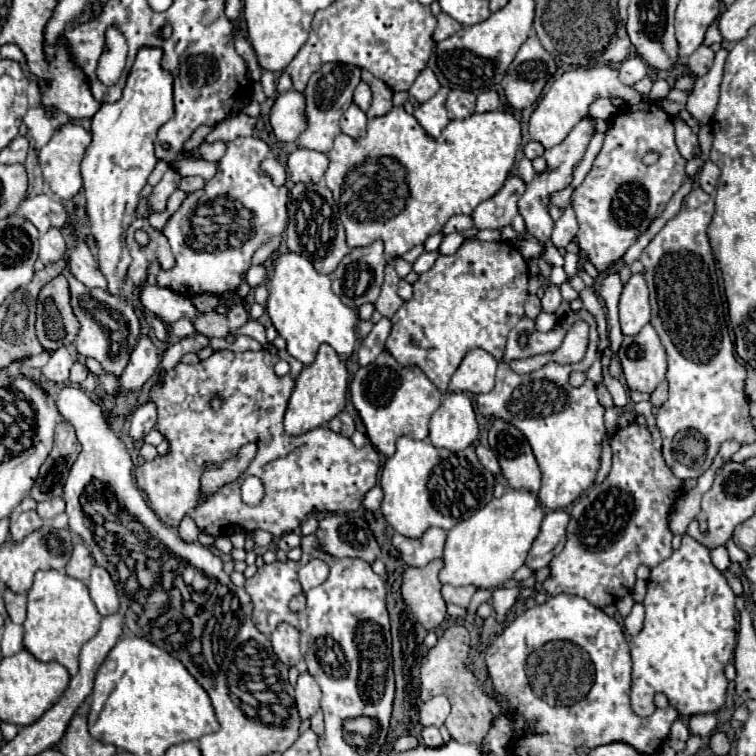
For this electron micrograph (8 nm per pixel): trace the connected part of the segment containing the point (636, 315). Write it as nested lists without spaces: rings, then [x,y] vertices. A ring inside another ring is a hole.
[[[632,275],[620,295],[620,325],[624,335],[636,335],[650,321],[648,287],[644,275]]]

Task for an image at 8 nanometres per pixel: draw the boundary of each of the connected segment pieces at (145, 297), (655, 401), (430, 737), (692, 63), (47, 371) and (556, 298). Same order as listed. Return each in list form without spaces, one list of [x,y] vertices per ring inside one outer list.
[[[144,283],[140,289],[140,301],[142,305],[152,311],[156,317],[160,317],[166,325],[186,317],[196,319],[196,307],[192,307],[192,301],[178,295],[172,289],[160,287],[160,285],[148,285]]]
[[[662,381],[662,383],[656,387],[656,391],[650,395],[650,401],[652,401],[652,405],[660,407],[666,399],[668,399],[668,383]]]
[[[424,727],[424,729],[422,729],[422,741],[424,741],[424,745],[428,745],[428,747],[442,747],[442,745],[444,745],[438,727]]]
[[[704,44],[697,49],[696,53],[692,53],[692,55],[688,57],[688,61],[686,61],[688,69],[690,69],[696,77],[706,75],[708,69],[712,67],[712,63],[714,63],[714,51]]]
[[[60,347],[50,355],[50,361],[42,367],[42,373],[54,383],[68,383],[68,373],[70,373],[72,363],[74,359],[70,351],[66,347]]]
[[[550,285],[550,289],[546,289],[544,297],[540,299],[542,301],[542,311],[544,313],[556,313],[556,309],[560,307],[562,303],[562,295],[560,295],[560,289]]]

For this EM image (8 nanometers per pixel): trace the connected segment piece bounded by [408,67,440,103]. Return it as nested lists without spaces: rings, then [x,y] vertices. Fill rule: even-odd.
[[[426,67],[426,69],[418,75],[418,79],[414,81],[414,85],[410,87],[408,93],[410,93],[410,97],[414,97],[418,103],[426,103],[430,97],[436,95],[438,89],[440,89],[440,83],[438,83],[434,71]]]

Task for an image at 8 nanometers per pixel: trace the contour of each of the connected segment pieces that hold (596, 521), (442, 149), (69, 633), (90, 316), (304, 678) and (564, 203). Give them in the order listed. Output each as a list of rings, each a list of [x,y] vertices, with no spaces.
[[[632,423],[622,427],[612,437],[612,469],[608,477],[590,489],[586,497],[582,495],[570,511],[570,523],[566,529],[566,545],[562,553],[558,553],[550,561],[550,575],[544,581],[544,591],[548,595],[570,593],[588,599],[594,607],[604,609],[610,603],[616,603],[624,595],[632,593],[636,583],[638,565],[656,567],[660,561],[672,555],[672,537],[670,531],[670,513],[672,505],[682,497],[682,479],[674,477],[666,467],[662,453],[654,449],[652,435],[646,427]]]
[[[394,107],[382,117],[370,119],[368,135],[364,139],[356,141],[340,133],[328,153],[330,167],[324,179],[338,203],[348,247],[366,247],[372,241],[382,239],[386,255],[398,257],[416,245],[424,245],[430,235],[442,231],[452,215],[470,215],[482,201],[494,197],[502,189],[514,167],[520,141],[520,123],[508,111],[474,113],[460,121],[454,119],[442,131],[440,139],[432,139],[404,107]]]
[[[38,571],[34,585],[28,591],[28,615],[24,621],[24,649],[38,661],[56,661],[64,665],[70,675],[78,671],[78,655],[86,641],[100,629],[102,615],[96,611],[86,583],[68,577],[62,571]]]
[[[64,269],[64,275],[70,285],[72,311],[82,325],[76,335],[76,341],[74,341],[78,353],[100,361],[108,373],[122,375],[122,371],[128,363],[128,355],[132,353],[132,347],[136,345],[136,339],[140,337],[140,325],[138,325],[138,317],[136,317],[134,309],[124,299],[116,299],[116,297],[108,295],[104,289],[84,287],[68,269]]]
[[[308,671],[300,673],[296,681],[296,707],[298,707],[300,719],[310,719],[320,709],[320,699],[322,699],[322,693],[314,677]]]
[[[556,191],[556,193],[552,193],[550,195],[550,201],[552,201],[552,205],[556,205],[560,211],[566,211],[566,207],[568,207],[568,203],[570,203],[570,191]]]

